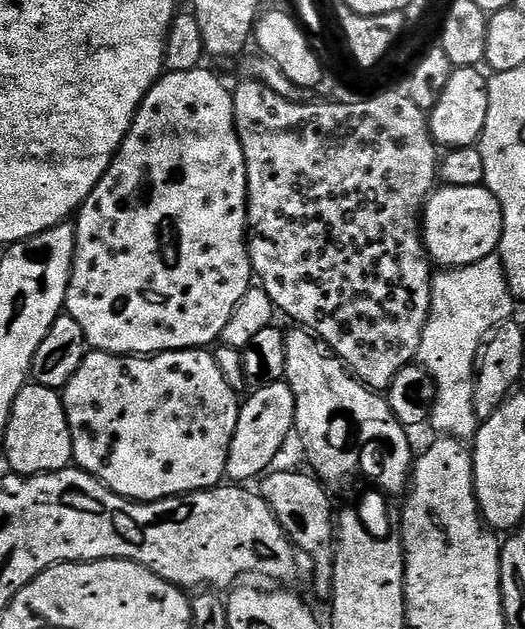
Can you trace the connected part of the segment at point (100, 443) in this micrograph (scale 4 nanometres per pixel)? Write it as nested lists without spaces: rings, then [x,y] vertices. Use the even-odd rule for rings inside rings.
[[[192,347],[182,351],[164,351],[158,355],[112,355],[106,351],[90,350],[79,369],[75,369],[75,377],[67,381],[60,396],[67,413],[67,425],[71,429],[73,463],[88,475],[96,477],[104,487],[111,489],[116,495],[122,495],[124,499],[134,499],[136,503],[154,503],[176,495],[190,495],[193,491],[207,491],[210,487],[218,486],[226,478],[225,470],[231,441],[235,437],[235,425],[239,421],[241,403],[238,392],[233,391],[231,385],[227,385],[212,350]]]

